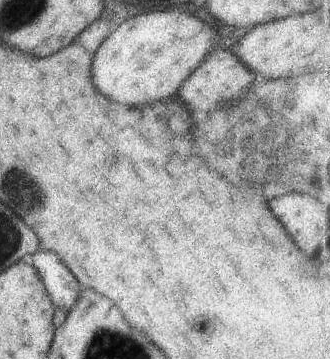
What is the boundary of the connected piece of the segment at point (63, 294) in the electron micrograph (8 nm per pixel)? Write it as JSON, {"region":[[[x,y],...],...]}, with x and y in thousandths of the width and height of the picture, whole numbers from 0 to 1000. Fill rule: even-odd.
{"region":[[[109,699],[94,708],[91,738],[115,755],[152,833],[164,838],[158,850],[167,861],[206,866],[206,855],[230,844],[224,833],[242,811],[242,794],[176,721],[176,710],[164,710],[158,699]]]}

